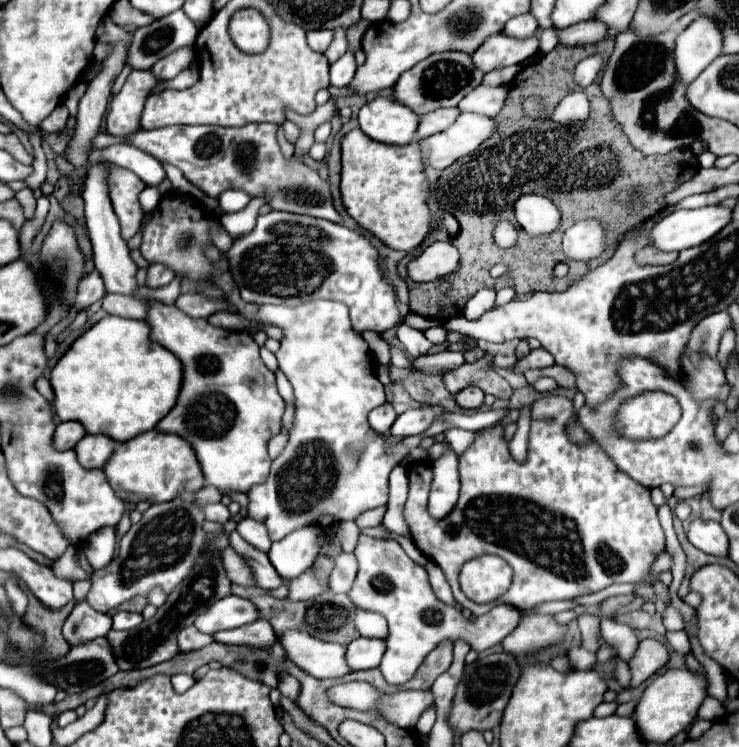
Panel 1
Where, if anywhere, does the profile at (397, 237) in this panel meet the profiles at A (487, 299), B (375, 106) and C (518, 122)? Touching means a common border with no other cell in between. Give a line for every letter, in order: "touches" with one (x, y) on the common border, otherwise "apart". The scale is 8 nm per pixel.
A: apart
B: touches (382, 143)
C: touches (424, 239)

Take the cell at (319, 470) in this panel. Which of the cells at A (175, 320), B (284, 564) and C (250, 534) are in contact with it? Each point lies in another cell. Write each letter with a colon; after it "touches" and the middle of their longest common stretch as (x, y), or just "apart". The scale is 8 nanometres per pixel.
A: touches (265, 480)
B: touches (295, 530)
C: touches (263, 525)

